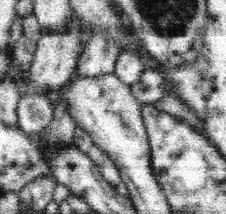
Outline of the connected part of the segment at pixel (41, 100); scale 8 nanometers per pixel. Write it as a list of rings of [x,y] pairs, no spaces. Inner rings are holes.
[[[23,94],[16,108],[19,116],[18,127],[31,135],[41,135],[47,131],[56,111],[55,105],[50,103],[46,94]]]

